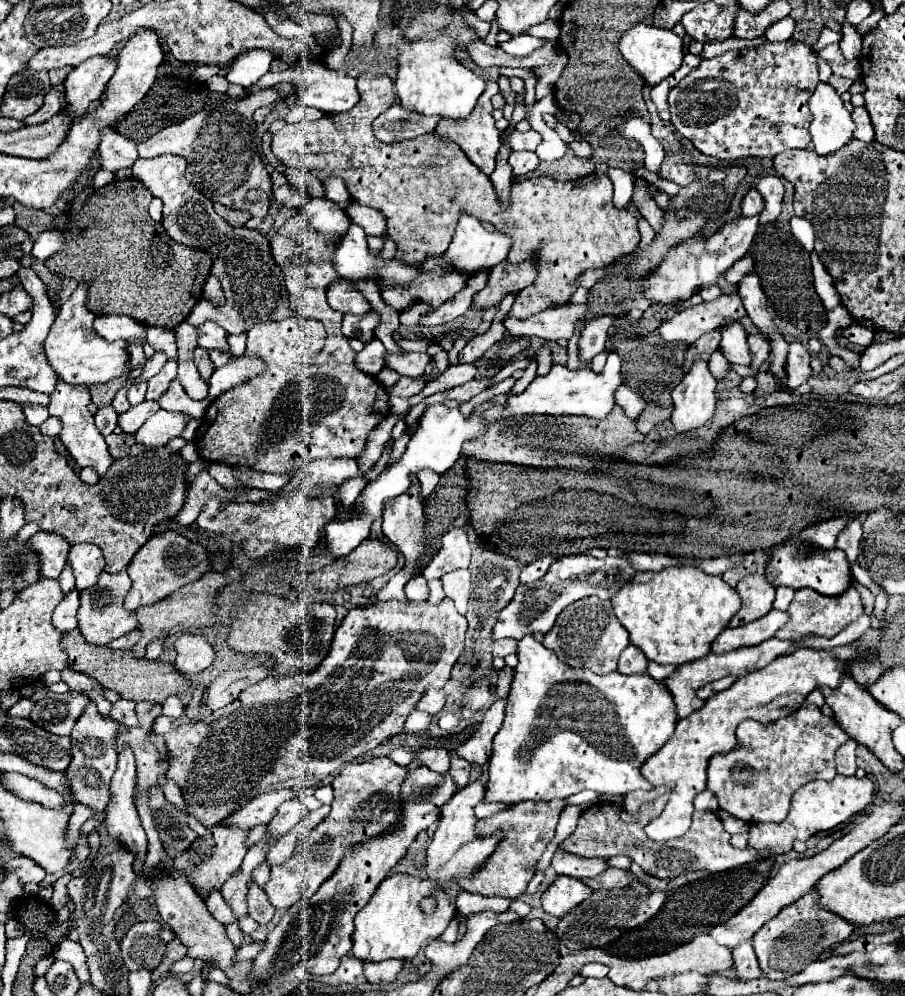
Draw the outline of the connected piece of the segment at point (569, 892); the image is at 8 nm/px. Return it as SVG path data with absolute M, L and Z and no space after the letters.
M557 876L557 880L549 886L549 890L541 894L541 904L547 914L561 920L563 916L569 914L571 908L575 908L589 896L591 890L581 880Z

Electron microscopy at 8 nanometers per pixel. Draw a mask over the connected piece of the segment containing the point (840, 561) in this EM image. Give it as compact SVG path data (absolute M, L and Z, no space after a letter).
M787 540L777 546L777 550L773 552L773 558L769 560L769 564L765 568L765 576L769 578L769 582L775 588L777 586L789 586L793 590L813 588L815 592L819 592L823 596L839 596L839 594L847 592L855 582L851 564L847 562L847 556L841 550L835 548L835 550L829 550L829 554L813 554L813 558L797 560L797 554L793 554L793 540Z

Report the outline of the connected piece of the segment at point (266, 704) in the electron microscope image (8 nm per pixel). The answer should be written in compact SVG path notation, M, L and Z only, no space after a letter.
M397 600L393 602L379 602L371 608L353 608L349 610L349 614L345 616L345 620L341 622L341 626L335 630L331 648L327 652L327 656L321 660L321 664L315 670L309 672L299 672L295 676L269 676L253 686L249 686L247 690L243 690L239 694L239 698L229 704L223 710L215 710L211 716L199 720L199 722L191 722L191 724L181 724L181 726L173 726L171 720L167 716L159 716L155 722L155 732L161 734L165 738L167 750L173 752L173 760L171 760L171 768L167 772L167 776L173 782L179 782L181 792L185 796L185 802L189 806L189 812L201 820L203 826L211 828L213 824L219 824L221 818L227 818L229 814L233 814L233 810L239 810L241 806L245 806L245 802L249 802L251 798L255 798L257 794L263 792L273 792L273 790L281 790L281 788L295 788L295 790L303 790L303 788L313 788L319 786L329 774L335 772L335 766L341 766L345 762L353 762L359 756L371 752L375 746L379 746L387 736L391 734L399 734L409 712L413 710L413 706L417 704L417 698L421 698L421 694L429 688L443 688L445 682L449 680L451 668L457 662L457 658L461 656L463 650L463 642L465 642L465 632L467 632L467 620L465 616L461 616L451 600L443 600L441 604L433 606L429 602L413 602L413 604L401 604Z

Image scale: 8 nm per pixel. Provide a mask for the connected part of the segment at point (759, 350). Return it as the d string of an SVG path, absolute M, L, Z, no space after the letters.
M751 334L747 338L749 344L749 354L751 354L751 370L759 372L761 364L769 358L769 342L765 342L765 338L761 338L761 334Z

